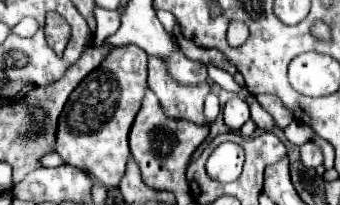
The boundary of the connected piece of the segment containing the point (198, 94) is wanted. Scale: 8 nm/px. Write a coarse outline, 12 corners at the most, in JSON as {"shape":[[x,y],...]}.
{"shape":[[148,59],[148,85],[176,119],[206,125],[208,83],[182,87]]}

